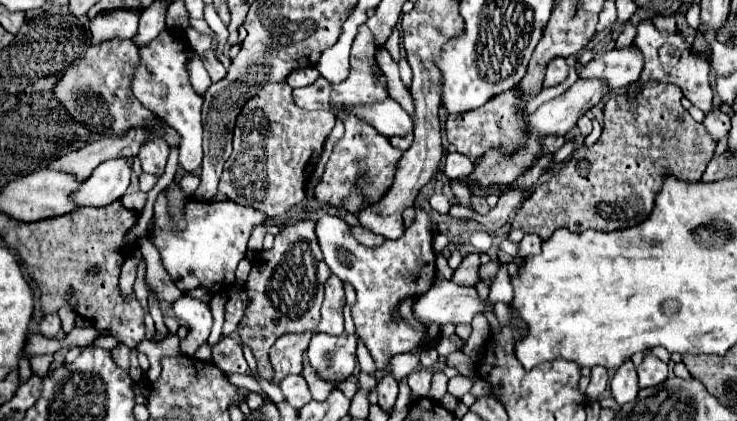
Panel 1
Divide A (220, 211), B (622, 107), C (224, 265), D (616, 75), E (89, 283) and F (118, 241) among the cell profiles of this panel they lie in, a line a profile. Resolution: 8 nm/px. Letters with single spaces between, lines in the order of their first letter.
A C
B
D
E F

